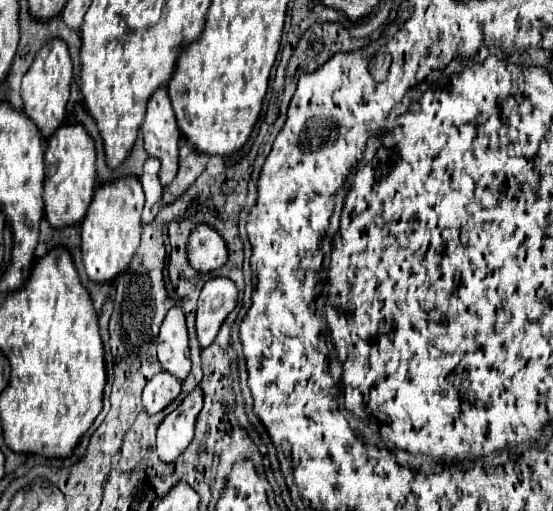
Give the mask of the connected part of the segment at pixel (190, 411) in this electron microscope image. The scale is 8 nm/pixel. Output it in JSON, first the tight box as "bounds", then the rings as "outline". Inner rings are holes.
{"bounds":[157,387,203,463],"outline":[[[195,387],[157,429],[157,453],[163,463],[175,461],[193,439],[195,419],[203,407],[203,393]]]}

